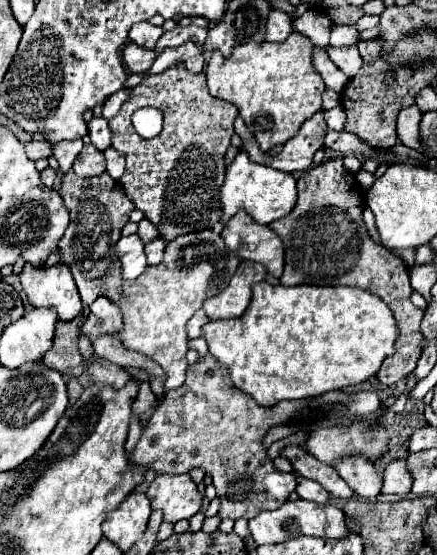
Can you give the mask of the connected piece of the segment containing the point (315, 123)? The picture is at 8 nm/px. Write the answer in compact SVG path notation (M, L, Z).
M317 112L313 118L309 118L303 126L301 132L291 138L279 154L265 154L259 150L253 134L249 134L245 122L241 116L237 116L234 123L236 134L243 140L243 150L247 150L249 158L257 164L265 164L283 172L305 172L309 170L313 162L313 154L323 148L323 136L327 132L327 124L323 120L323 112Z

